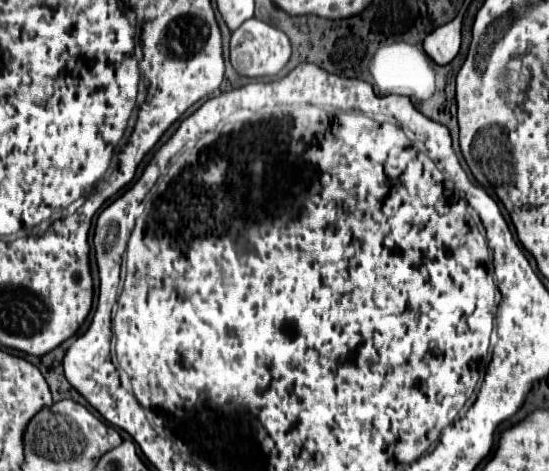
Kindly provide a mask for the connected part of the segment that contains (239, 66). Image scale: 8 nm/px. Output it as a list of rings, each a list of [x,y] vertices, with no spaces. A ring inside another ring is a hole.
[[[253,17],[247,19],[239,29],[231,33],[231,65],[239,75],[245,77],[275,77],[287,65],[291,57],[289,37],[273,25]]]

